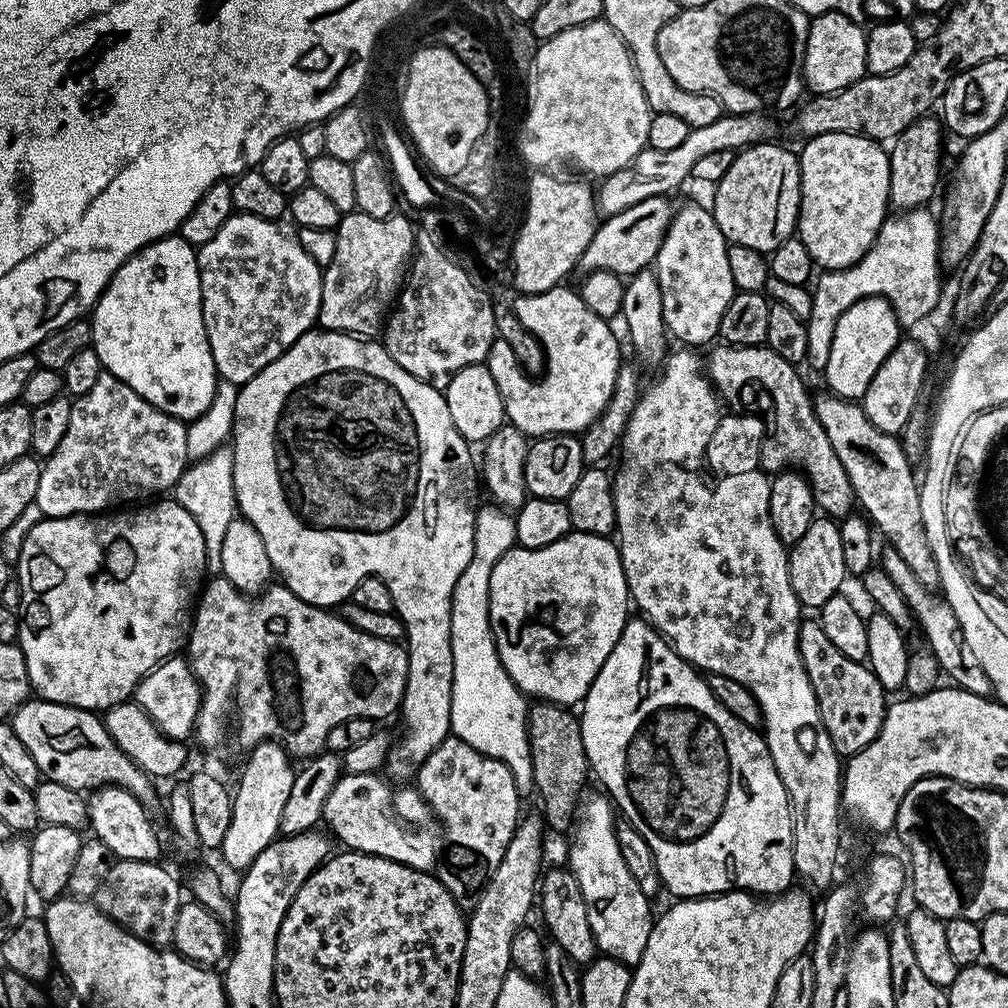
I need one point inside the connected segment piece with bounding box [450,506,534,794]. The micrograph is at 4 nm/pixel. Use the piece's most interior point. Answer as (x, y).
(488, 712)

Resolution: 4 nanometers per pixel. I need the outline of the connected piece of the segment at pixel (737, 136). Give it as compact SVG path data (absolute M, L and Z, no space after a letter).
M762 112L750 114L722 114L718 122L710 122L707 126L689 128L686 139L675 150L654 150L643 148L622 170L603 177L601 188L598 188L596 207L601 217L607 218L622 210L630 210L645 198L668 196L675 188L689 183L694 165L705 154L715 154L718 150L730 150L737 153L749 144L758 144L769 139L772 132L771 115Z

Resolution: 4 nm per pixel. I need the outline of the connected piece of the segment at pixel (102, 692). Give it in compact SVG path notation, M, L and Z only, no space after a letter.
M160 498L147 506L136 506L131 510L116 510L111 514L42 518L34 526L34 530L26 534L26 542L22 542L18 567L20 567L18 579L22 590L18 609L20 617L18 643L26 658L31 691L39 699L49 700L51 704L65 704L71 708L84 708L88 712L100 714L114 706L131 701L140 680L146 678L146 674L150 674L157 664L170 656L177 655L185 647L192 627L194 601L199 597L206 580L208 559L206 542L202 542L202 530L198 530L198 522L194 522L194 518L190 518L188 511L181 504L177 504L175 499Z

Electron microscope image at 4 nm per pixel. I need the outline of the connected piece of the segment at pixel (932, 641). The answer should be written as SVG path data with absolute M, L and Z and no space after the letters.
M886 546L881 549L879 558L878 558L879 567L883 569L883 571L889 575L890 579L894 581L894 586L901 591L903 600L907 603L908 609L912 612L917 625L922 626L922 630L926 636L926 640L928 642L927 647L929 651L932 651L935 654L935 657L938 658L939 666L941 671L948 677L948 675L953 679L951 680L957 687L966 690L968 693L978 694L979 696L987 696L991 695L991 688L994 682L991 678L991 675L986 674L985 665L980 663L979 661L973 660L974 662L966 662L964 658L964 648L962 646L962 634L960 631L960 618L959 615L955 614L952 607L938 602L933 596L933 591L928 589L920 583L918 578L914 576L914 572L910 570L909 566L906 565L906 562L902 561L897 551L895 551L891 546Z

